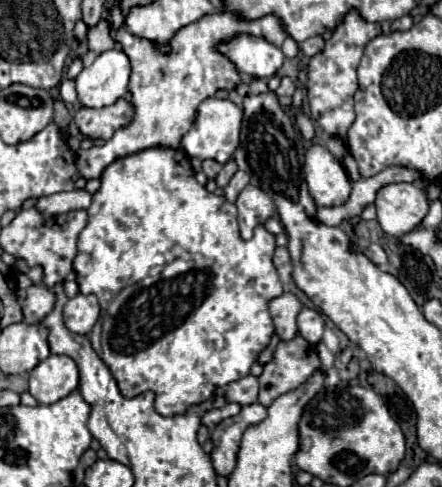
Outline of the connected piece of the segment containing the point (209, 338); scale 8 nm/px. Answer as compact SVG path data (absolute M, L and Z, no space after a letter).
M144 149L140 153L122 157L108 165L100 177L100 189L92 195L92 205L88 207L88 225L78 235L78 255L74 259L74 271L76 281L80 285L80 293L90 293L90 279L126 279L130 281L128 287L124 287L108 305L104 317L102 317L102 361L108 365L110 373L114 375L120 393L124 397L136 397L144 391L154 391L156 395L156 411L164 417L184 413L190 405L202 403L214 395L218 387L228 385L230 381L236 381L240 377L246 377L250 373L252 363L258 359L258 355L266 349L270 343L270 337L274 333L272 317L266 309L266 301L270 297L282 295L282 283L276 273L276 267L272 263L272 255L276 249L274 235L264 229L264 225L258 225L254 229L254 237L250 241L244 241L238 233L236 223L236 207L234 203L226 201L226 197L218 197L210 191L206 191L204 185L200 185L194 177L190 157L182 153L182 149Z

